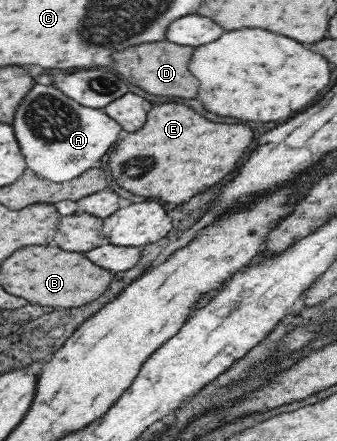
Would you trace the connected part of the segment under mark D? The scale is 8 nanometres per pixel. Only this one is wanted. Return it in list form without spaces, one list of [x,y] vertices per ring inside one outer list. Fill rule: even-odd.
[[[152,42],[128,48],[120,54],[114,54],[114,70],[120,72],[134,86],[146,90],[154,96],[180,96],[180,98],[196,98],[198,80],[188,72],[188,60],[194,48],[174,46],[172,42]]]

